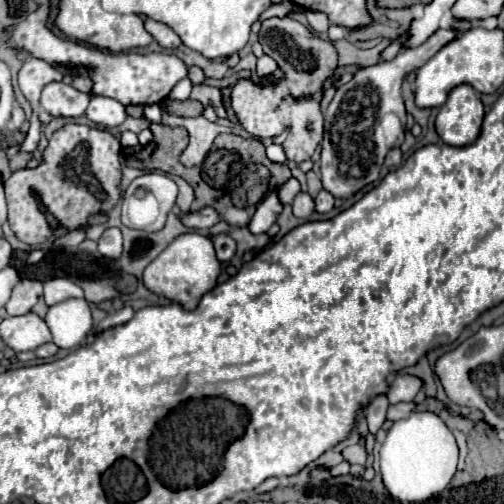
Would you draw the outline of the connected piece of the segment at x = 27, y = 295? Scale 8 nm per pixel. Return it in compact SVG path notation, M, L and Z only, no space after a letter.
M29 278L19 280L11 292L7 306L5 306L7 316L27 314L37 304L41 294L43 294L43 284L39 280L29 280Z

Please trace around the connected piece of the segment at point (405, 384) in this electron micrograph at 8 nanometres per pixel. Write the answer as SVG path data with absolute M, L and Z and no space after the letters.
M397 374L391 382L391 388L387 392L389 404L399 404L399 402L411 402L415 394L421 390L421 380L411 374Z

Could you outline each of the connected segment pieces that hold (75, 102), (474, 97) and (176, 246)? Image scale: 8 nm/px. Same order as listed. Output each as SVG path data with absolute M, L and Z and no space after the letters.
M63 82L47 84L41 92L41 108L55 118L79 118L87 110L87 104L89 94Z
M461 84L453 88L447 102L439 108L435 128L445 144L469 146L481 132L485 106L479 94L469 86Z
M197 232L177 236L143 272L143 283L151 292L179 302L187 310L193 310L201 296L217 284L221 264L215 256L213 242Z

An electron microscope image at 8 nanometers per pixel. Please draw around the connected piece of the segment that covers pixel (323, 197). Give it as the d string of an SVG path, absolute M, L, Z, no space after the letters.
M321 190L321 192L317 194L317 198L315 198L315 210L317 210L319 214L325 214L325 212L329 212L329 210L333 208L333 202L335 202L335 198L333 198L329 192Z

